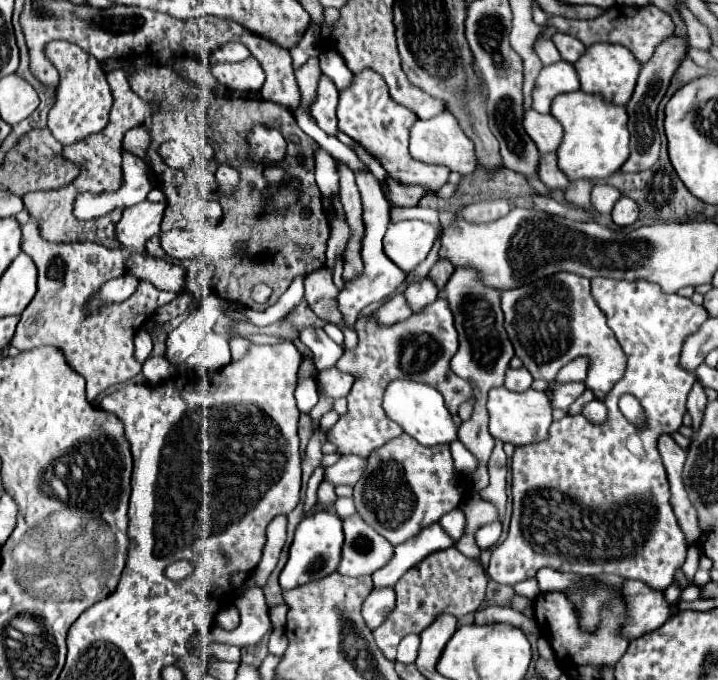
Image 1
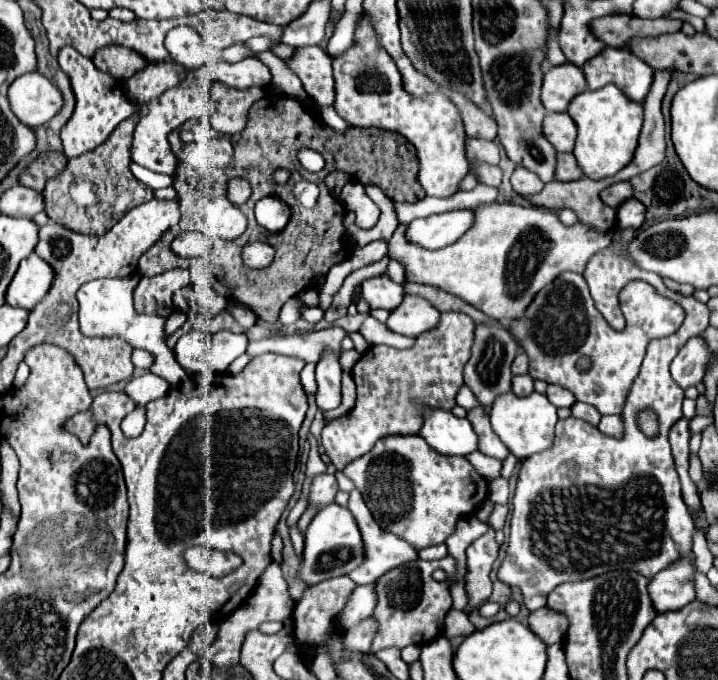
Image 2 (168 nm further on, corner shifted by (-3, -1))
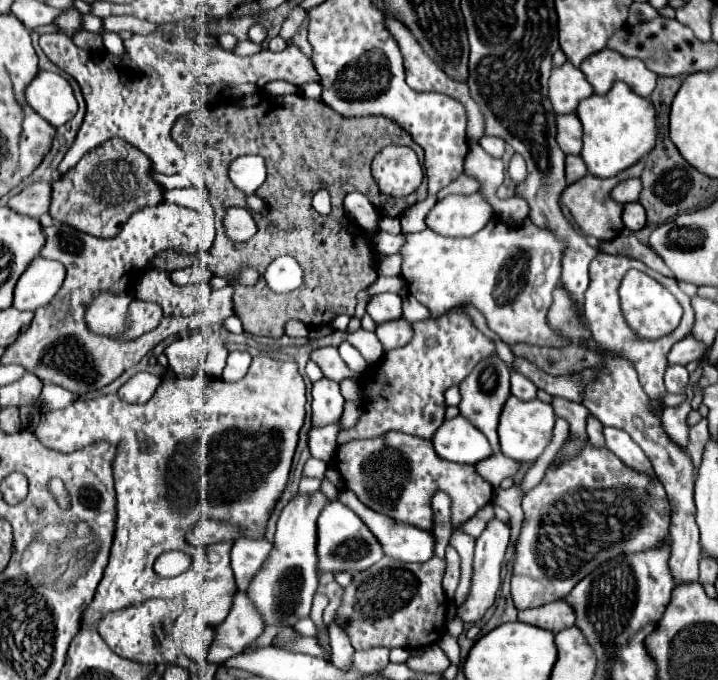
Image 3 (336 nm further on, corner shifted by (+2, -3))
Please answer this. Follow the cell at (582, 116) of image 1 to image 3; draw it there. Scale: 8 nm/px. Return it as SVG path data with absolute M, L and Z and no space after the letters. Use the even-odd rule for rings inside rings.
M621 81L613 83L605 95L591 95L583 99L577 107L577 115L583 125L581 157L587 165L587 173L595 177L617 175L647 157L655 145L655 109L651 101L633 93Z

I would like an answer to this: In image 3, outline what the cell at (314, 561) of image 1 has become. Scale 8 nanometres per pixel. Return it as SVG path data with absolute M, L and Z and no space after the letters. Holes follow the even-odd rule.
M329 501L317 521L317 569L321 573L365 571L383 559L381 545L369 533L365 523L341 501Z

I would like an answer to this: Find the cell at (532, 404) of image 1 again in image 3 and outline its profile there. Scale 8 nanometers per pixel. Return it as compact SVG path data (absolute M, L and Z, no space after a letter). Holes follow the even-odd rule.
M509 397L503 405L503 411L499 415L499 441L501 441L501 453L509 459L515 459L519 463L527 461L533 463L543 449L549 445L553 437L553 425L555 425L555 413L549 403L543 403L539 399L521 401L517 397Z

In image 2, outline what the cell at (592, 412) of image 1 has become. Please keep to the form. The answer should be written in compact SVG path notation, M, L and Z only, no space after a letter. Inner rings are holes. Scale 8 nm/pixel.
M616 415L602 417L602 419L600 419L598 429L600 429L602 433L610 435L610 437L616 437L616 439L618 439L618 437L622 439L622 435L624 435L624 423L622 423L622 419L620 419L620 417L616 417Z

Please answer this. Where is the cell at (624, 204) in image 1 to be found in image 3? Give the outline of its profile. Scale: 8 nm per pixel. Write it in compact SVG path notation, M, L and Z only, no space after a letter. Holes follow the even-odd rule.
M627 203L623 207L623 223L631 231L639 231L645 225L645 209L639 203Z

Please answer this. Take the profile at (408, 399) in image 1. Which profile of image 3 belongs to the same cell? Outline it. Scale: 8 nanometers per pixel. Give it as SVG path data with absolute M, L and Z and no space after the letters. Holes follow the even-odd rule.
M463 415L445 419L443 425L433 433L431 443L441 459L455 463L475 465L477 461L487 459L491 455L487 437L477 431L473 423Z

